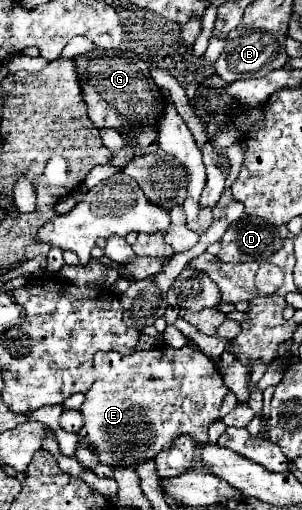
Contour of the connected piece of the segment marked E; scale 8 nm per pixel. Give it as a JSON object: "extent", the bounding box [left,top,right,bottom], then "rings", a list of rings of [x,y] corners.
{"extent":[78,345,228,467],"rings":[[[160,345],[132,355],[120,355],[116,351],[96,353],[94,369],[96,381],[86,393],[84,403],[78,407],[84,421],[78,431],[78,439],[88,441],[88,445],[96,449],[98,461],[108,467],[136,467],[140,461],[156,459],[160,449],[172,445],[172,439],[180,435],[190,435],[194,445],[204,445],[208,441],[208,425],[220,417],[222,399],[228,393],[228,387],[214,363],[204,353],[194,351],[188,345],[182,349]]]}

